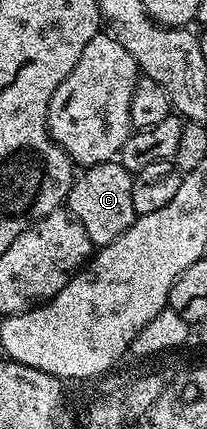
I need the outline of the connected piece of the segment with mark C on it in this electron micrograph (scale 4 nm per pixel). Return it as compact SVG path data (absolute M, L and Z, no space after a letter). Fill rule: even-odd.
M116 159L102 164L90 164L85 172L76 177L69 191L67 211L74 220L83 226L87 238L95 246L104 246L115 242L119 234L123 234L133 225L137 216L135 206L131 206L131 186L133 173L129 172Z

